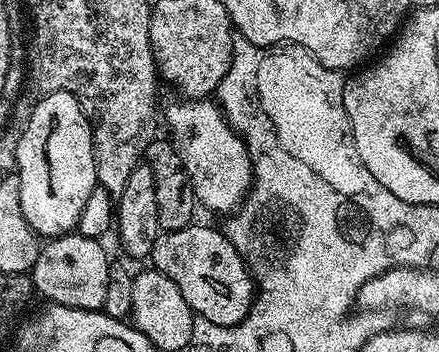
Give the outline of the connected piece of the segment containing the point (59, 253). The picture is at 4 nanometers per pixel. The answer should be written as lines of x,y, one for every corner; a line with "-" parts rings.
80,234
54,236
42,243
39,258
31,270
36,295
51,304
72,308
78,308
81,304
93,304
101,310
103,298
107,294
107,274
111,267
111,259
101,243
100,239

